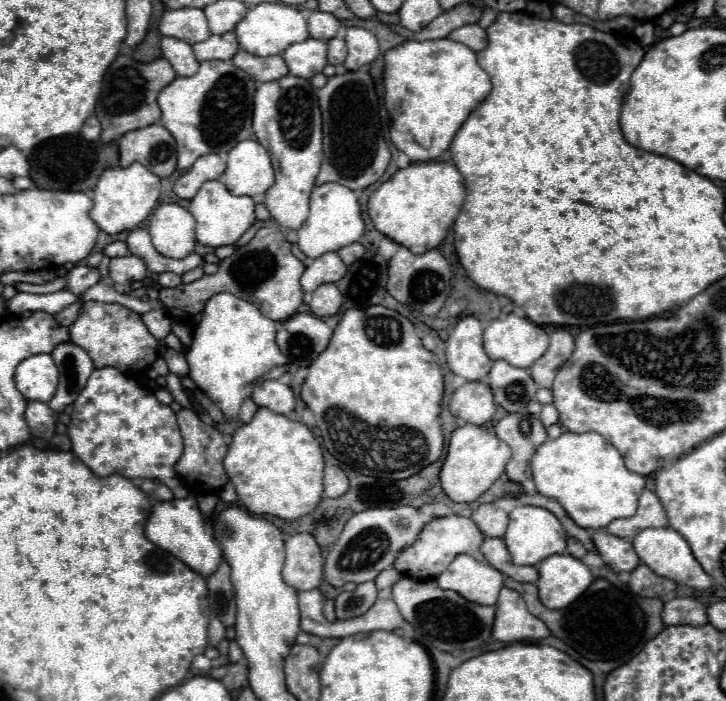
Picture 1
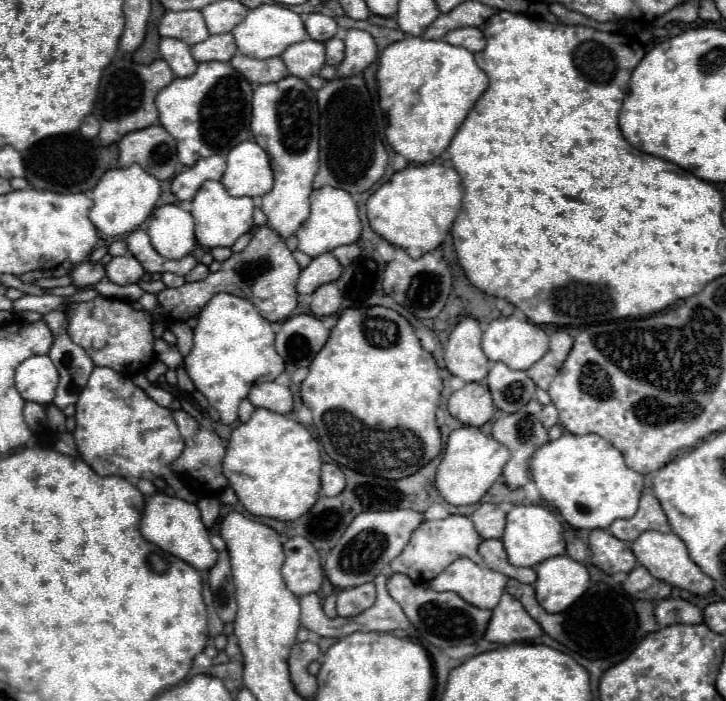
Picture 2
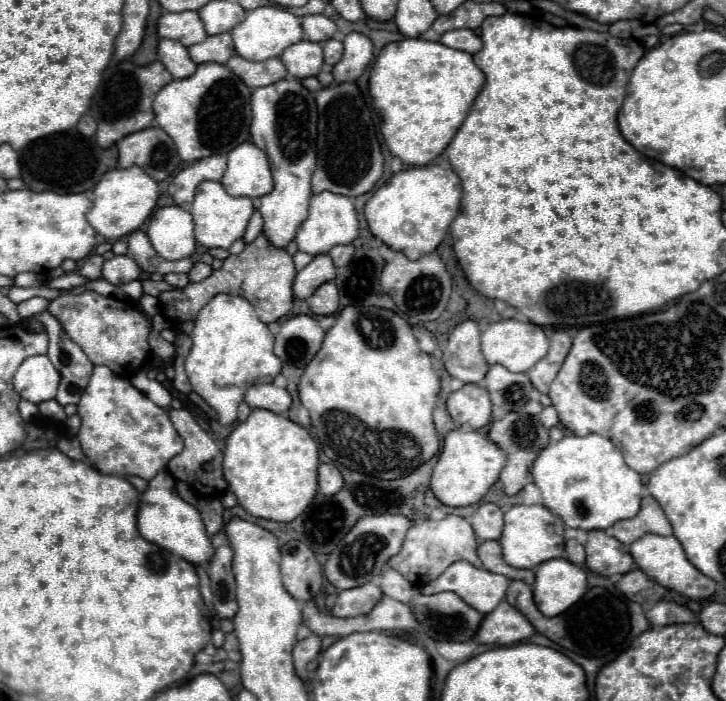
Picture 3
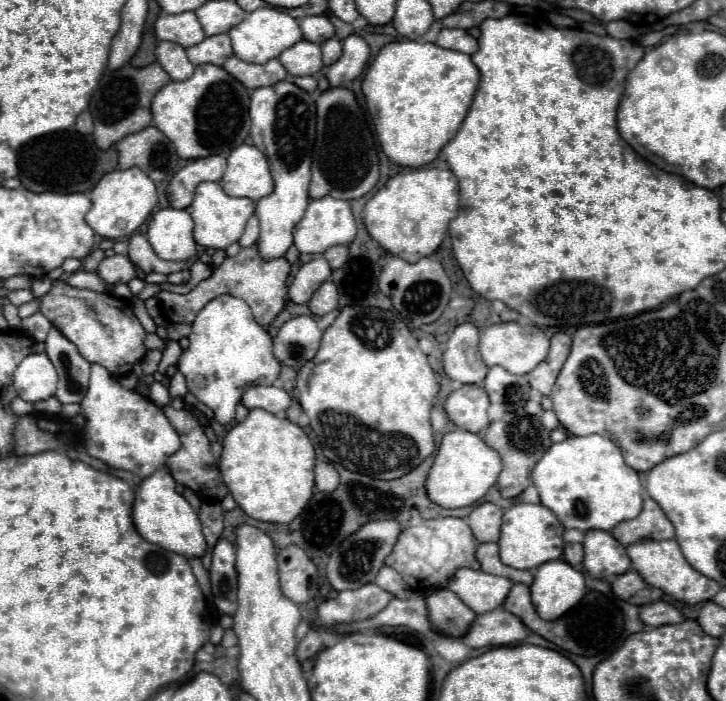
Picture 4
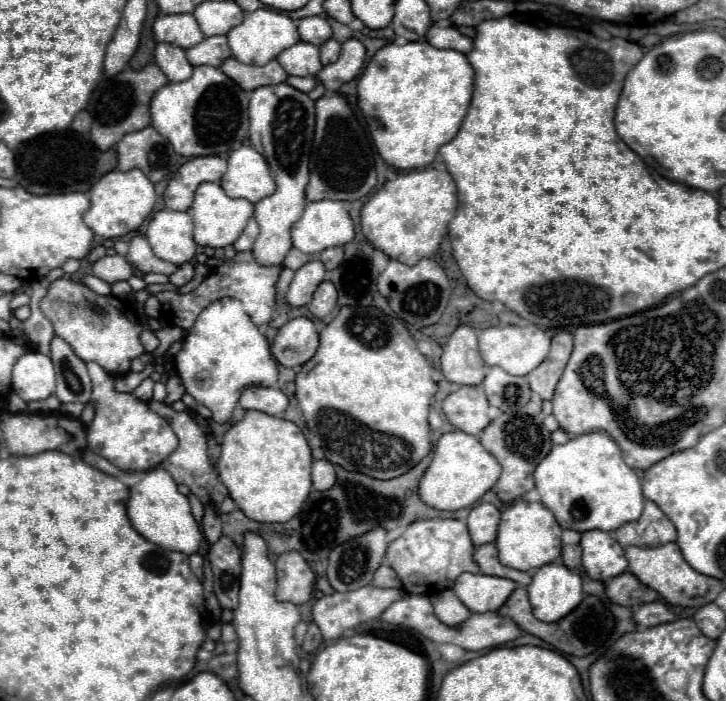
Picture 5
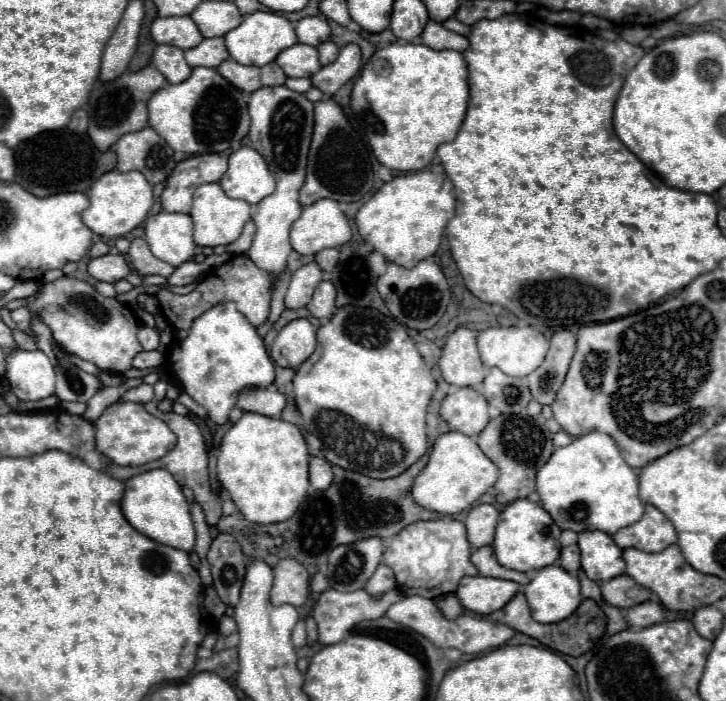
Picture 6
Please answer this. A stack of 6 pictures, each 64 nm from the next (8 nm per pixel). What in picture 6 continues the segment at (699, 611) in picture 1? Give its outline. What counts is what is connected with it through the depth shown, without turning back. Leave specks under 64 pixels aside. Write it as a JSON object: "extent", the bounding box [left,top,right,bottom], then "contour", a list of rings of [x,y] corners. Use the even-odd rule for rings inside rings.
{"extent":[626,600,666,628],"contour":[[[654,600],[642,602],[642,604],[626,610],[626,622],[630,624],[630,628],[646,628],[646,626],[662,622],[664,618],[666,618],[666,614],[664,614],[662,604],[654,602]]]}

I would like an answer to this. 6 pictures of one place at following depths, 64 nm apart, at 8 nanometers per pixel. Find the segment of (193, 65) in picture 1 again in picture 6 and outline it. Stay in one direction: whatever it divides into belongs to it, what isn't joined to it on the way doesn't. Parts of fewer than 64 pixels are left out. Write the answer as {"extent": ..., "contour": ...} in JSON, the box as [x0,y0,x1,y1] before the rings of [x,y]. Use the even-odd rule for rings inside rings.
{"extent":[152,44,192,84],"contour":[[[168,44],[156,46],[156,50],[152,54],[152,64],[166,76],[166,80],[170,84],[184,82],[192,72],[192,68],[184,60],[184,52],[180,48],[168,46]]]}

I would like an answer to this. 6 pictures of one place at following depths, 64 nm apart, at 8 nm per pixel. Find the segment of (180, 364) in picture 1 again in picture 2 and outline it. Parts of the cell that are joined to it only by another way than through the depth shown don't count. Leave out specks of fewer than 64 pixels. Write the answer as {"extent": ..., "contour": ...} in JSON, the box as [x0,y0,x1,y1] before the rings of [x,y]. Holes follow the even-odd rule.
{"extent":[154,338,184,370],"contour":[[[162,338],[156,340],[156,344],[154,344],[154,352],[156,352],[156,356],[158,356],[170,370],[180,368],[182,362],[184,362],[184,358],[182,358],[182,354],[178,352],[178,348],[166,344]]]}

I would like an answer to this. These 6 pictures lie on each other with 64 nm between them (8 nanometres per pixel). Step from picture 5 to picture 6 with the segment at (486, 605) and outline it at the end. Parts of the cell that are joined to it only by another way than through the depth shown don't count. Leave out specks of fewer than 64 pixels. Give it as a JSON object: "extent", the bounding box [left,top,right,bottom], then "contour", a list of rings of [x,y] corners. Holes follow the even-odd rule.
{"extent":[456,576,520,614],"contour":[[[464,576],[456,590],[462,606],[474,614],[492,614],[500,610],[520,590],[520,584],[486,576]]]}

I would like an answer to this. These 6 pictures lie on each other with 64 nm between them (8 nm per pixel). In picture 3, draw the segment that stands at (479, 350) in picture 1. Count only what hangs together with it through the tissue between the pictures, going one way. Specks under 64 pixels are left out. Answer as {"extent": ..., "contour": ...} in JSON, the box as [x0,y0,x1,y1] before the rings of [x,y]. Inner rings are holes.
{"extent":[446,320,490,384],"contour":[[[474,320],[460,322],[446,344],[446,370],[462,382],[480,384],[490,368],[480,352],[480,326]]]}

